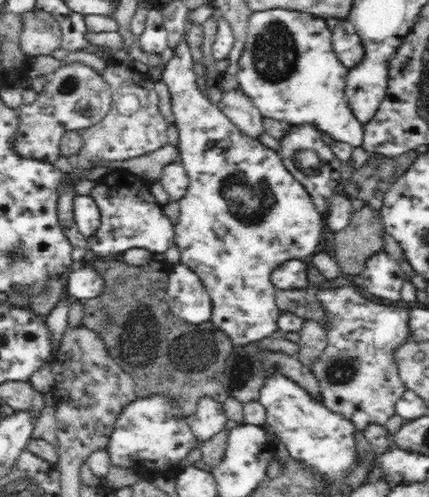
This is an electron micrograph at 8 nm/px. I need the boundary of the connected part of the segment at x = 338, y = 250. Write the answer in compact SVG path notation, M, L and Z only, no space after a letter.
M365 206L355 212L344 230L334 234L334 258L350 275L364 270L367 260L383 248L385 227L379 209Z

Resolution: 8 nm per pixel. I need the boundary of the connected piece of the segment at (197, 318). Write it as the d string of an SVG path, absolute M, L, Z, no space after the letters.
M184 263L171 264L166 288L170 310L184 322L202 324L212 316L212 299L203 282Z

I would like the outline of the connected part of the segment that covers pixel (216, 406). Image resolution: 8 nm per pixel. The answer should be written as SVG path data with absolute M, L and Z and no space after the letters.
M204 395L194 404L196 412L190 416L189 421L198 441L208 440L221 430L229 428L230 420L222 409L223 403L216 401L216 398Z

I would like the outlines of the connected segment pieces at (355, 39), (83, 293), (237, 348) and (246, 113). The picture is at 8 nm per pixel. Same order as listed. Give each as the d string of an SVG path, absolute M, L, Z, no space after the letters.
M340 19L332 29L332 48L335 55L349 69L360 64L364 58L364 45L358 36L355 26L346 19Z
M82 263L68 272L65 294L83 302L100 296L104 290L104 278L92 267Z
M256 341L246 343L245 345L233 345L232 352L226 360L220 379L223 385L227 387L229 396L232 396L244 404L259 398L260 390L267 382L270 374L281 374L294 381L298 386L308 391L312 397L321 399L321 392L317 378L313 375L311 368L305 366L294 356L288 356L284 352L264 352Z
M240 88L222 92L222 100L217 106L247 136L260 139L265 133L263 115Z

